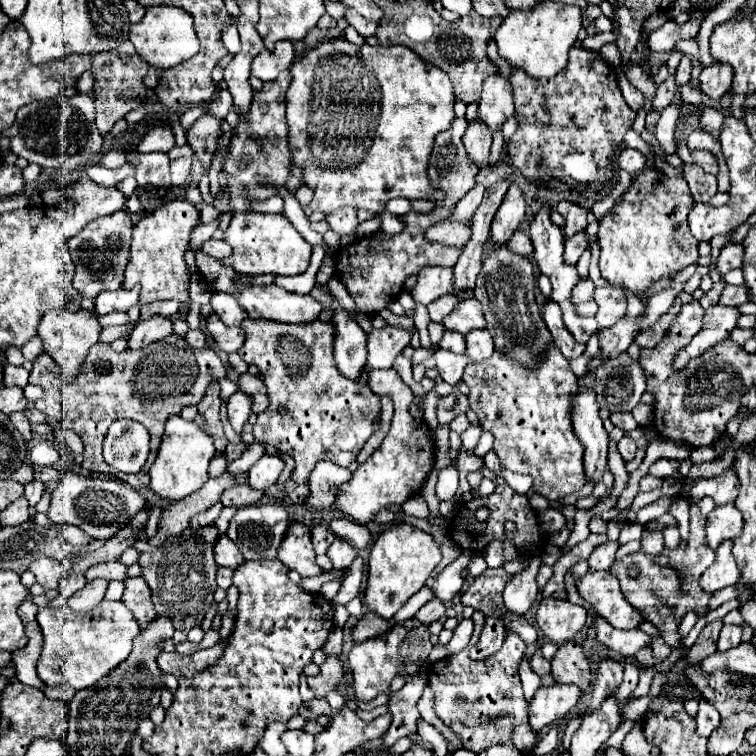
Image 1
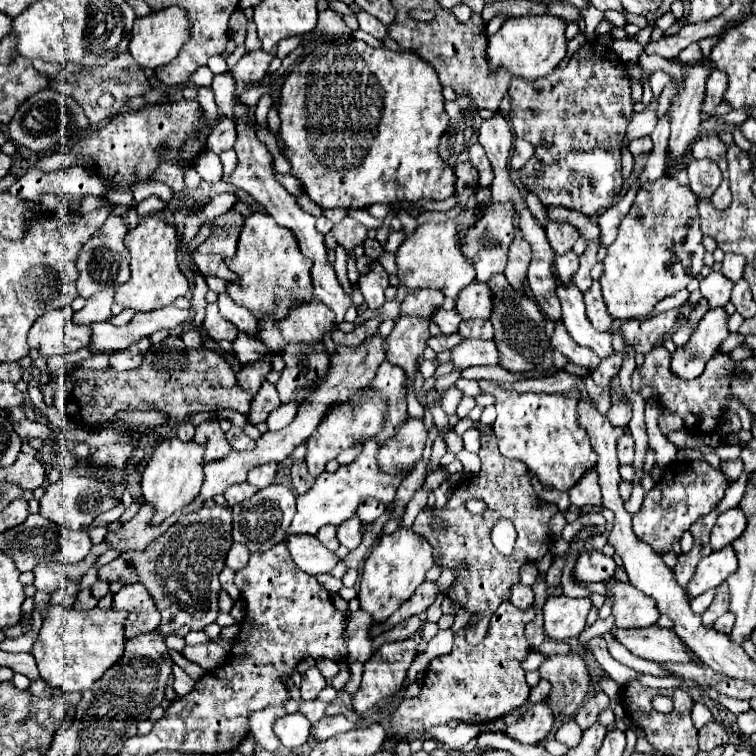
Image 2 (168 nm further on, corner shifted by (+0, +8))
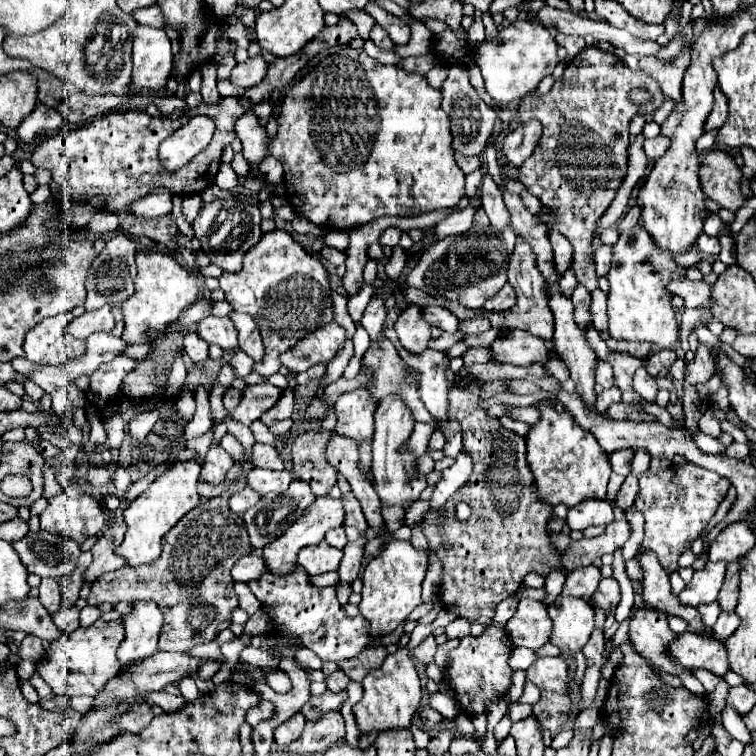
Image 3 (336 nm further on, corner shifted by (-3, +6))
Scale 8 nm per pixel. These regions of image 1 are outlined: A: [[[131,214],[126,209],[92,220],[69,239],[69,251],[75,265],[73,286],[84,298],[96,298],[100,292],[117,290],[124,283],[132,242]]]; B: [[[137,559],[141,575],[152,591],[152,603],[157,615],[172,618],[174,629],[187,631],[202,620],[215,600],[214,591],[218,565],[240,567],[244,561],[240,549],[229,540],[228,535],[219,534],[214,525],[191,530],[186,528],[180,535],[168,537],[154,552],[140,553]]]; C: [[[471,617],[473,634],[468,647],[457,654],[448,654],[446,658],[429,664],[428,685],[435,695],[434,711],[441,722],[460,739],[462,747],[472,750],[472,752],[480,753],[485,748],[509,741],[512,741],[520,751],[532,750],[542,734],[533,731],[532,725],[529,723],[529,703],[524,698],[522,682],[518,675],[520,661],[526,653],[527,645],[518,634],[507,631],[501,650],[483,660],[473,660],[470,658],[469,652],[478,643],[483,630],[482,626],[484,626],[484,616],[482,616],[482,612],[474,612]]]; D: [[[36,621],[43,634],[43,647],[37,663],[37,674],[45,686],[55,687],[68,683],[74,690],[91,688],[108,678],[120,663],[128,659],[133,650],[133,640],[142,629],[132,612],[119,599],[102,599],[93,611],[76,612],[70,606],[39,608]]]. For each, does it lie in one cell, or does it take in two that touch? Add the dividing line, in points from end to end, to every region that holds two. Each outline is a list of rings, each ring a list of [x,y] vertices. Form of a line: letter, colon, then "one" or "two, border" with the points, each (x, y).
A: one
B: two, border (219, 534), (212, 547), (213, 558), (217, 565)
C: one
D: one

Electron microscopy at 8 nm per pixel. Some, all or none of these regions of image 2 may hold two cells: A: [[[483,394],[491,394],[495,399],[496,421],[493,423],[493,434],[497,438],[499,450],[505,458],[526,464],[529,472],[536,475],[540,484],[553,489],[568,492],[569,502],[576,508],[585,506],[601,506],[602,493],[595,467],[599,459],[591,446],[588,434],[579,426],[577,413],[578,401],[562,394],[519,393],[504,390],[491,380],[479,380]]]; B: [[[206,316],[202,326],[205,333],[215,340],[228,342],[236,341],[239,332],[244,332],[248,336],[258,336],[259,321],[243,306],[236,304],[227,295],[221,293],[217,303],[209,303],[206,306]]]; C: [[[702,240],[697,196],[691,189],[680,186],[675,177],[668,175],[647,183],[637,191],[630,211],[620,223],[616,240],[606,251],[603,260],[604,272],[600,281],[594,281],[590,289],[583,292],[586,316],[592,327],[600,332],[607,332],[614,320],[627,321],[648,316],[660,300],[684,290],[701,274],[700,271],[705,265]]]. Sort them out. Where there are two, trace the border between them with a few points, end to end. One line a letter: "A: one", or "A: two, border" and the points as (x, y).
A: two, border (594, 469), (586, 472), (567, 491)
B: two, border (217, 302), (219, 313), (239, 331)
C: two, border (599, 282), (607, 313), (614, 319)

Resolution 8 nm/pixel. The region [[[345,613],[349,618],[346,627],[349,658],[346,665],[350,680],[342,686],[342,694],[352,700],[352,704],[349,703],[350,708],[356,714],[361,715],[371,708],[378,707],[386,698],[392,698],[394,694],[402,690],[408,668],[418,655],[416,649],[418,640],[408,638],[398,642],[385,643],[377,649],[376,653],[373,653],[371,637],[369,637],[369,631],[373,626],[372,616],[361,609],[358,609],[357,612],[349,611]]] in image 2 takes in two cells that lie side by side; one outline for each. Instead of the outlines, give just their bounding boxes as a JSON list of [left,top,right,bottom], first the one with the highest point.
[[342,609,373,697],[349,638,418,715]]

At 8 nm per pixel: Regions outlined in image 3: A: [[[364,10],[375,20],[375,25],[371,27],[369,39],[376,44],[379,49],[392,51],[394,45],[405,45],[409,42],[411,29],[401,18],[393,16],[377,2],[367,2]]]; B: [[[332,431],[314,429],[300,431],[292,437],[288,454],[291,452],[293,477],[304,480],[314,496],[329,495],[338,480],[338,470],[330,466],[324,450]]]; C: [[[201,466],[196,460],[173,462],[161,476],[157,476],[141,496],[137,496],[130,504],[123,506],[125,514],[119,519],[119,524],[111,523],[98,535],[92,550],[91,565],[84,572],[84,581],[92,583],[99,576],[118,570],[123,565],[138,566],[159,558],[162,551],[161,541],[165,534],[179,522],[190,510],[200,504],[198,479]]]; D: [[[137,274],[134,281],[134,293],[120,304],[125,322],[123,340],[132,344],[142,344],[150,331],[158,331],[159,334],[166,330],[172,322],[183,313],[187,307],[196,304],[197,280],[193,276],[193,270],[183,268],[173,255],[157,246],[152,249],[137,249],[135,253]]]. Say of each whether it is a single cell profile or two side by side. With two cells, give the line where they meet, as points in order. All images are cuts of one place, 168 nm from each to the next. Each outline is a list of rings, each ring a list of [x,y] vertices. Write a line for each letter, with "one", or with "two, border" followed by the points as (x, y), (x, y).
A: two, border (375, 23), (378, 23), (384, 29), (394, 44)
B: one
C: two, border (122, 518), (126, 524), (126, 530), (122, 541), (115, 550), (126, 563)
D: one

